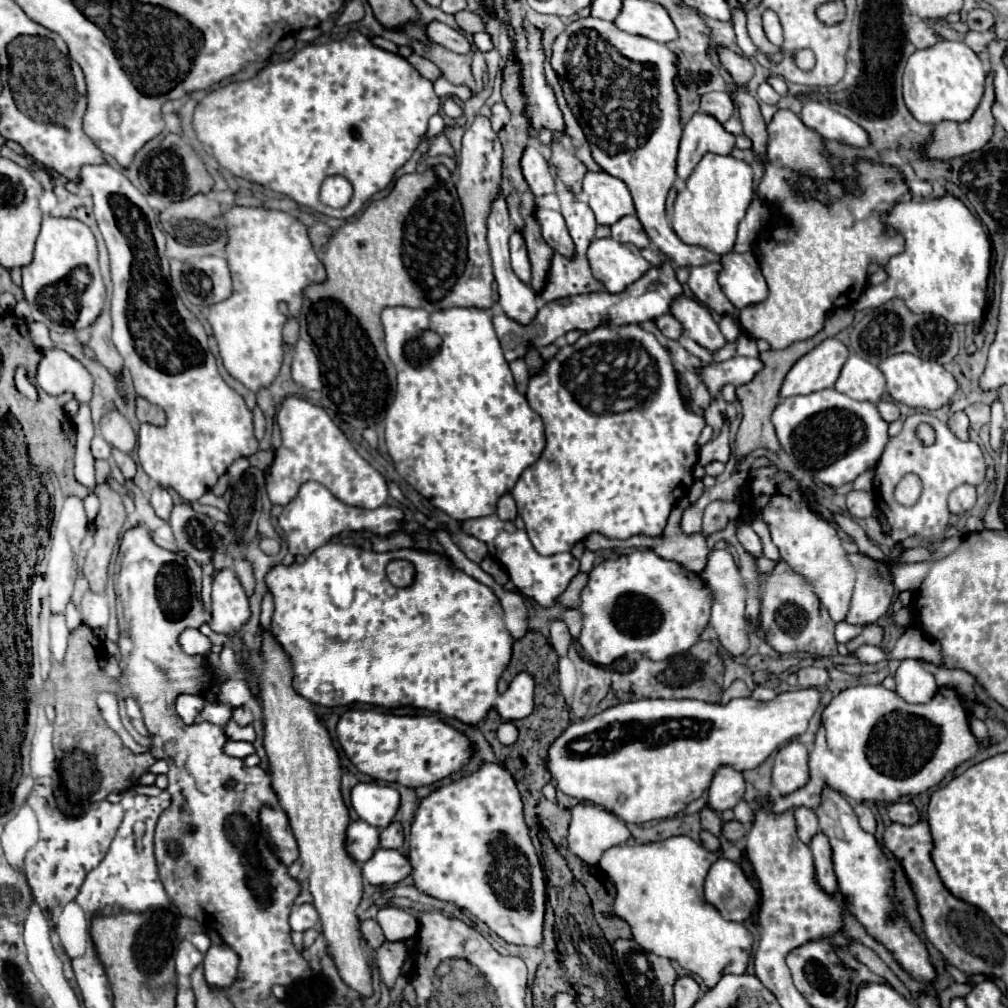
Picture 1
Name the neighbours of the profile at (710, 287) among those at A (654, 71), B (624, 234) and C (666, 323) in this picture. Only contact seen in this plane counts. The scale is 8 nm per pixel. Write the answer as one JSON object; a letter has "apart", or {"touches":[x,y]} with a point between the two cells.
{"A":{"touches":[704,264]},"B":"apart","C":"apart"}

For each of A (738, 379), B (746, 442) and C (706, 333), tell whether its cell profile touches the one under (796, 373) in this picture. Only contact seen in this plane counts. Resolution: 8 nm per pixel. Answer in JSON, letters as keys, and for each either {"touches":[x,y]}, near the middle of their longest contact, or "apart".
{"A":"apart","B":{"touches":[800,358]},"C":"apart"}

